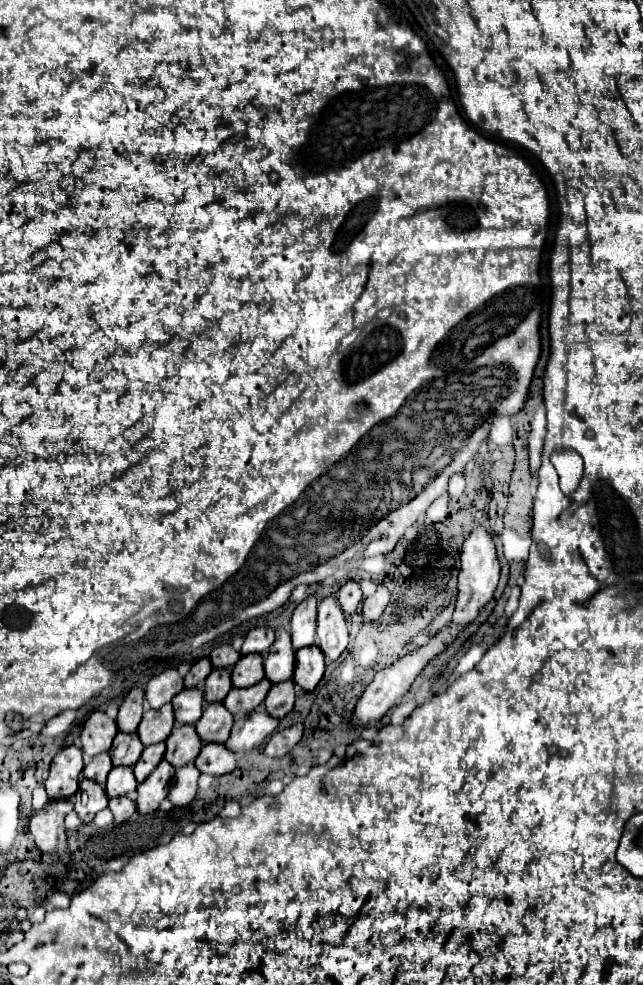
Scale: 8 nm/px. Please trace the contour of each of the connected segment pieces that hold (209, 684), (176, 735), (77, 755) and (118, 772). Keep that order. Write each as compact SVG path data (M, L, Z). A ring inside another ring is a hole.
M214 668L214 672L206 678L204 684L204 698L206 702L220 702L232 688L230 668Z
M176 724L170 736L166 738L166 760L172 760L172 766L180 768L196 760L202 748L202 740L194 724Z
M68 746L54 756L50 766L50 776L46 780L46 792L50 800L68 798L78 788L78 778L84 768L82 750L78 746Z
M116 766L112 768L112 772L108 774L108 782L106 782L106 794L108 796L124 796L124 794L132 794L136 790L138 782L134 778L134 772L130 766Z

